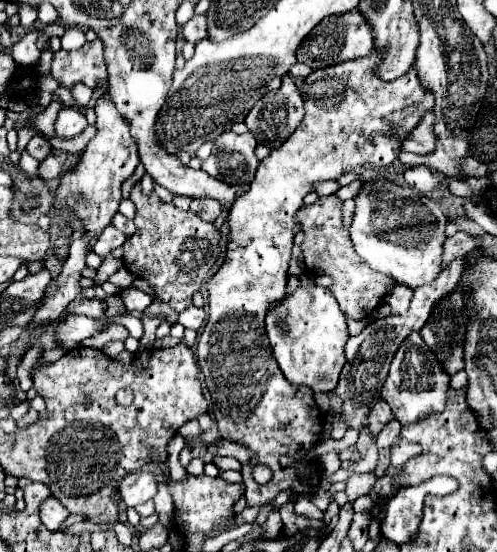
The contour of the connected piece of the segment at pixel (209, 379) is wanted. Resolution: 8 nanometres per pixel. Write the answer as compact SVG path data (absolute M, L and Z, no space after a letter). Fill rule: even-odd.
M373 51L363 59L345 61L339 65L323 67L307 75L299 87L301 97L305 101L305 117L299 127L291 133L291 137L277 149L271 149L271 155L259 163L253 183L249 191L239 195L229 213L229 245L225 265L211 277L209 281L209 319L197 343L197 359L201 371L205 375L205 383L209 387L213 399L213 415L223 439L237 441L249 447L251 461L243 465L243 485L247 505L261 505L271 501L281 489L295 489L305 485L305 475L309 475L309 489L315 489L319 483L319 475L315 475L311 463L297 463L293 467L281 467L279 457L289 453L297 457L299 453L311 449L323 431L323 413L313 399L313 391L309 387L295 387L283 379L275 357L271 355L271 347L265 335L265 313L267 305L283 299L287 287L287 265L291 259L293 237L301 229L295 221L295 213L303 205L303 197L313 191L317 181L339 179L343 173L359 167L359 165L391 165L401 153L401 145L407 135L417 127L427 111L433 109L433 93L421 85L417 69L411 67L405 75L395 81L383 81L375 73L383 53ZM297 419L297 427L289 427ZM255 465L267 465L273 471L269 483L259 485L251 471Z

